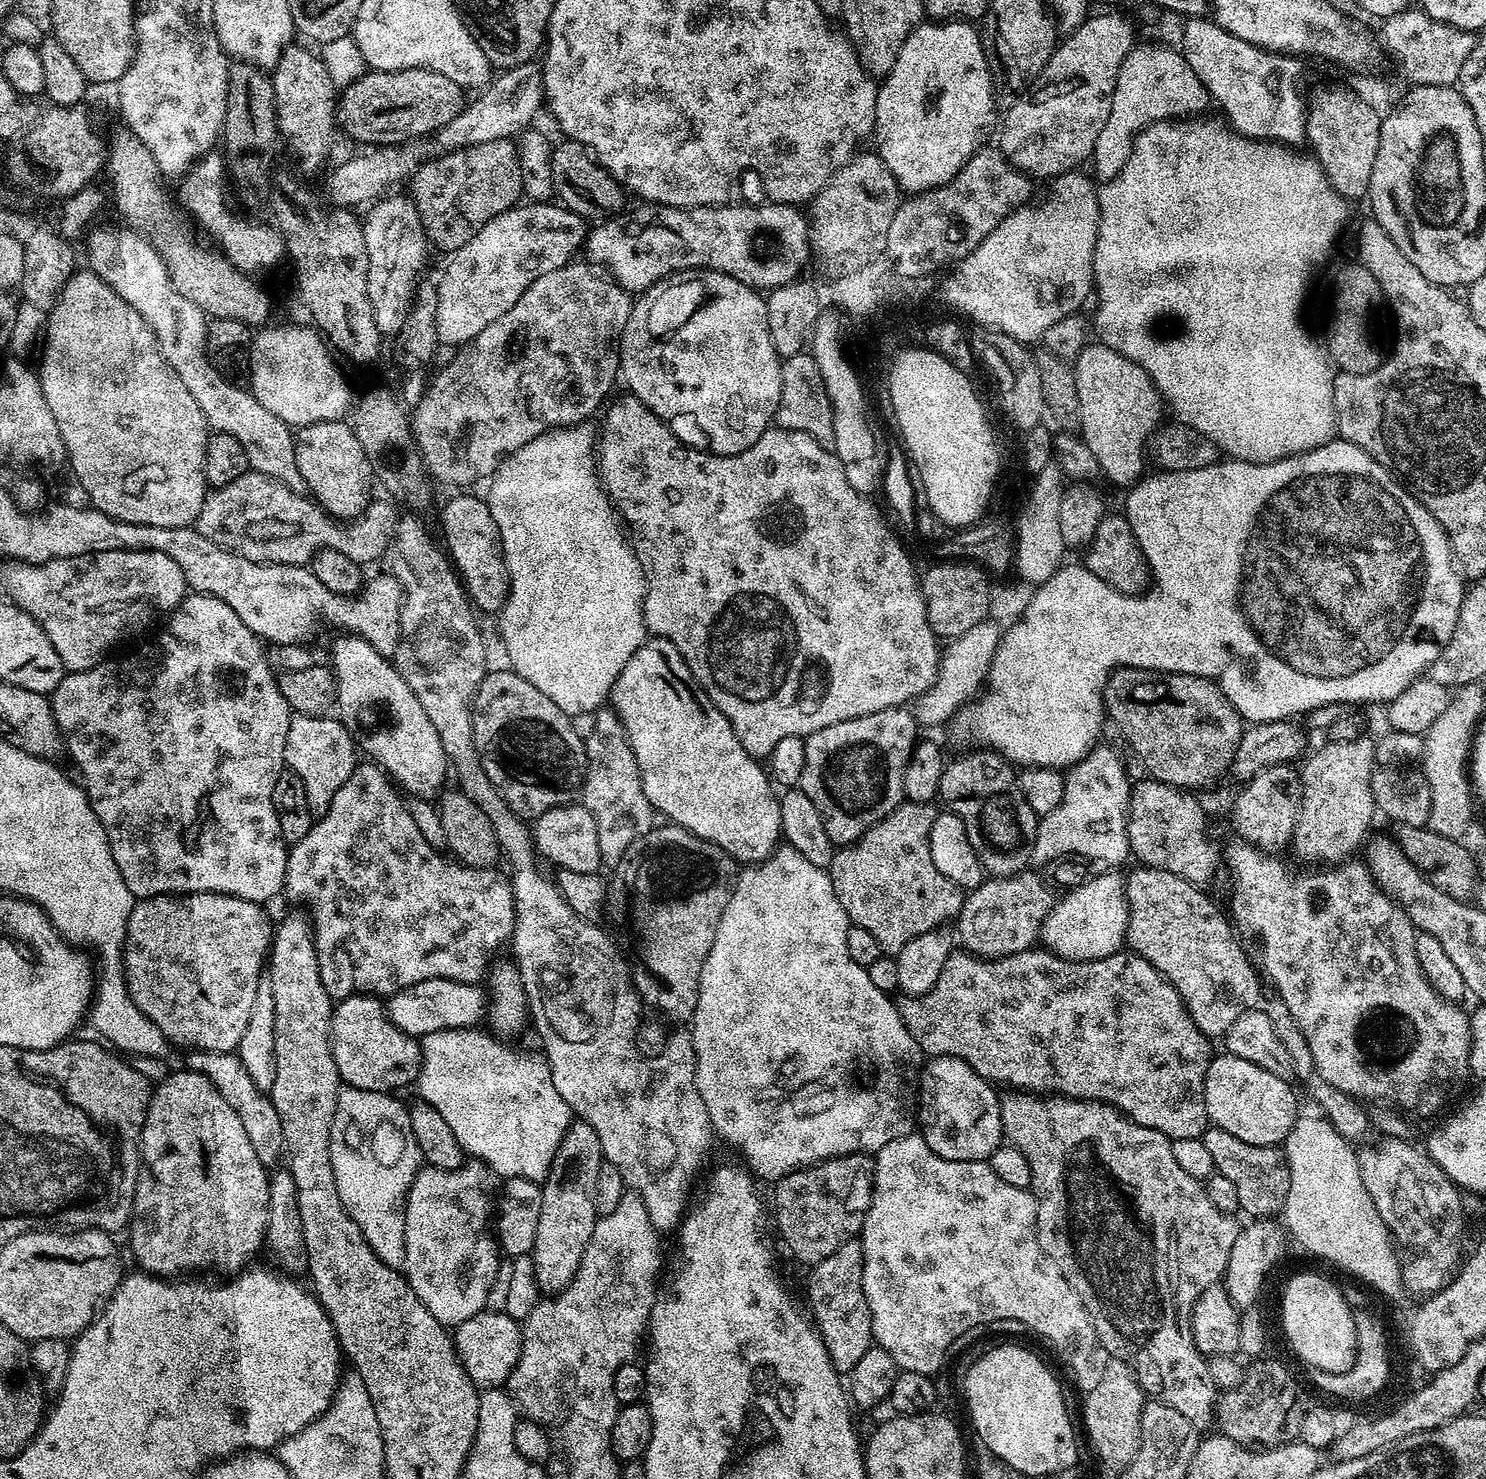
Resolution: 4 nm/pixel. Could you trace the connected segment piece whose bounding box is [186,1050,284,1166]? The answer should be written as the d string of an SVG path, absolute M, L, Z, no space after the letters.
M192 1050L187 1053L187 1056L187 1071L203 1074L215 1086L218 1094L222 1094L222 1098L230 1102L234 1114L238 1114L246 1135L254 1145L254 1154L258 1154L258 1162L262 1162L265 1166L279 1165L284 1152L284 1135L282 1134L282 1122L278 1122L278 1110L274 1110L271 1095L258 1090L258 1086L254 1086L250 1074L246 1074L246 1066L242 1066L239 1055L231 1052Z

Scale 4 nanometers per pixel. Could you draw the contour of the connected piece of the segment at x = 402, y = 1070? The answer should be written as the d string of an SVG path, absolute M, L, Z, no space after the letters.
M371 994L350 995L333 1007L332 1053L341 1081L349 1088L392 1094L397 1091L395 1088L404 1088L407 1084L415 1085L420 1078L420 1040L398 1030L398 1026L394 1026L394 1022L388 1019L385 1005Z

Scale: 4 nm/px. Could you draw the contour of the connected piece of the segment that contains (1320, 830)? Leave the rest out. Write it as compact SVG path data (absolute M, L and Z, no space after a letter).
M1363 736L1352 739L1350 742L1327 741L1320 750L1312 756L1310 754L1305 759L1307 762L1304 768L1301 767L1300 770L1299 814L1290 841L1291 850L1293 849L1300 859L1306 862L1322 862L1324 864L1321 865L1324 866L1343 863L1367 839L1372 820L1374 816L1376 817L1374 794L1371 792L1371 779L1378 766L1375 741L1368 739L1369 737Z

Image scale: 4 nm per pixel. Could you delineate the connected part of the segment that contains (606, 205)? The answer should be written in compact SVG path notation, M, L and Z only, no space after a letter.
M562 140L551 149L549 164L552 172L553 191L565 208L593 220L617 213L624 202L625 191L600 164L595 157L576 140Z

